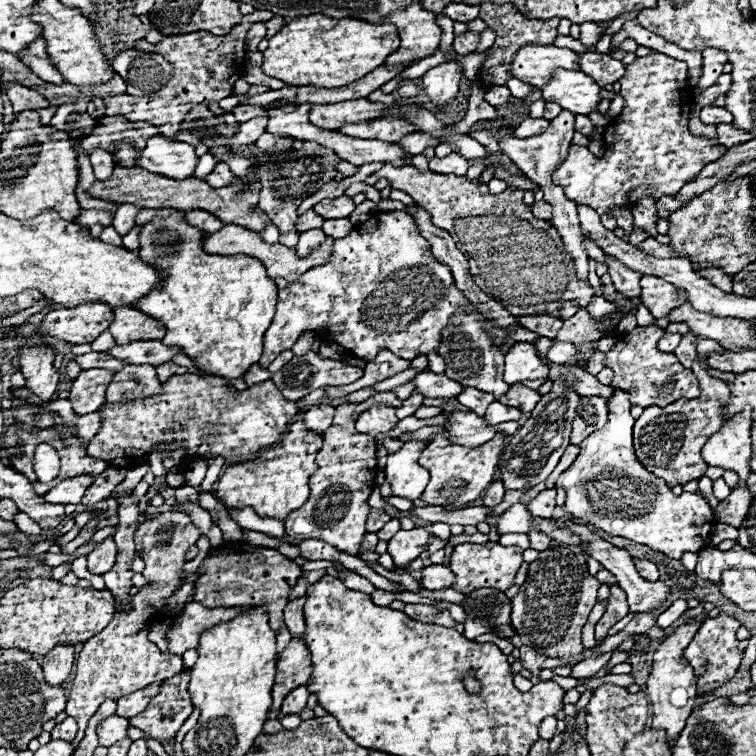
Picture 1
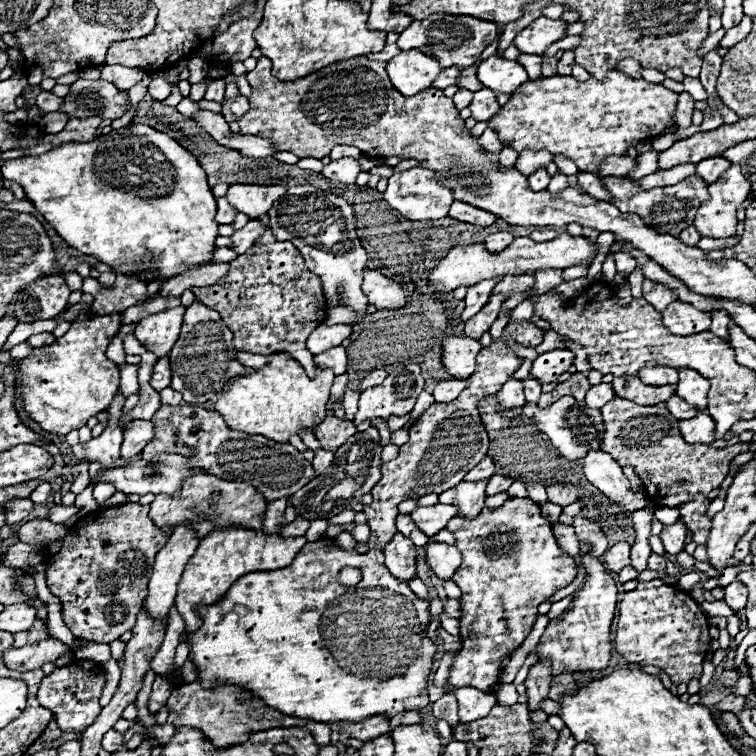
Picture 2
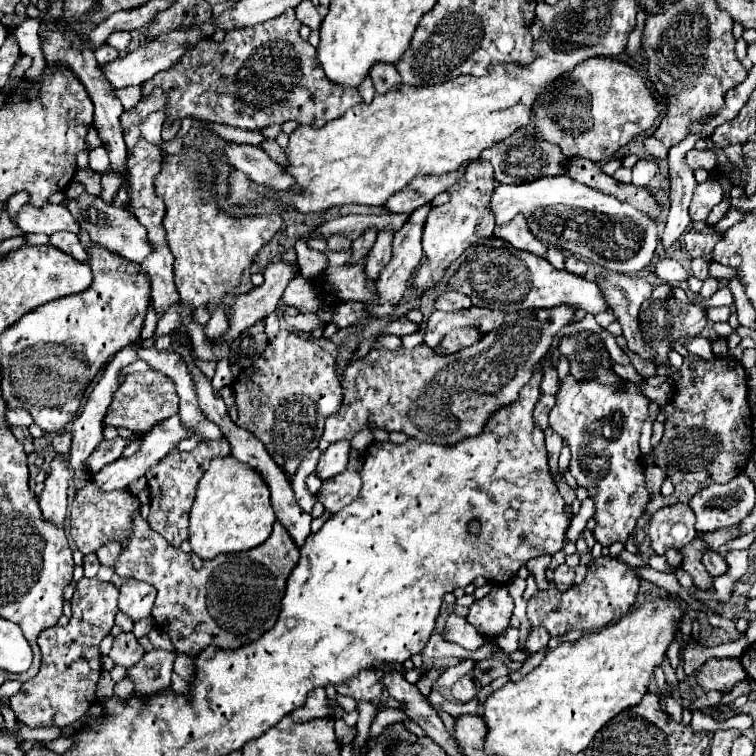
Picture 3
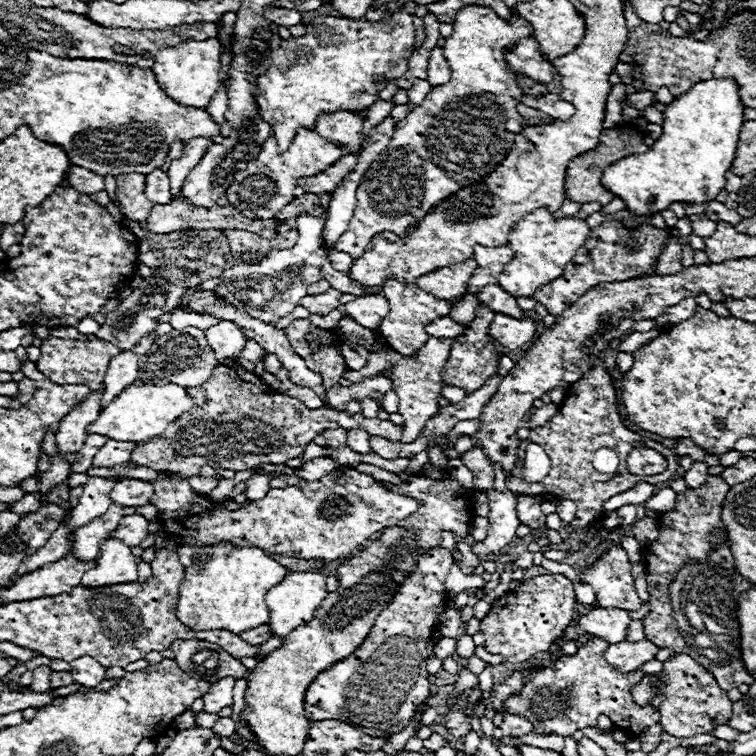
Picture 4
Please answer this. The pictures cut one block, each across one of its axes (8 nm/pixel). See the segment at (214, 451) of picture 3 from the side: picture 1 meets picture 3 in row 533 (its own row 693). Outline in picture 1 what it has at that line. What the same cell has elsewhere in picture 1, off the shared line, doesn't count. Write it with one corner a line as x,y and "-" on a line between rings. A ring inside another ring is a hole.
190,670
178,672
170,680
162,682
162,690
150,698
146,710
130,718
130,726
144,730
156,742
174,742
180,726
192,714
192,702
188,694

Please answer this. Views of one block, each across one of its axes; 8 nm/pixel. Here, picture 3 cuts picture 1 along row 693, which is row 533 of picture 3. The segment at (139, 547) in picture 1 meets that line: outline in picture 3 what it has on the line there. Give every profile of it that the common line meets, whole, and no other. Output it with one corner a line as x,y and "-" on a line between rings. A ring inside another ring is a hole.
94,482
86,484
86,488
78,490
72,500
70,510
70,536
76,544
76,548
82,554
96,552
102,544
108,544
110,540
118,544
126,544
130,540
130,528
134,524
134,516
140,512
140,498
132,496
128,490
114,490
114,492
102,492
-
116,496
116,498
114,498

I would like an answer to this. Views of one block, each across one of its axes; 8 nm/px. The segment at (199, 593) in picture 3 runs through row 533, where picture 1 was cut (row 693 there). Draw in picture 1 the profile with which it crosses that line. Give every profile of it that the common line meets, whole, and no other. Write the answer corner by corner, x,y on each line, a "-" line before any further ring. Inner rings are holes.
292,638
290,644
280,654
276,664
276,682
272,688
272,708
280,710
284,696
298,686
308,684
312,676
312,658
306,644
298,638
-
150,684
150,686
142,688
142,690
138,690
138,692
130,694
130,696
122,696
122,700
116,702
118,704
116,714
128,719
138,715
146,709
150,698
154,694
158,694
158,690
160,690
160,684

